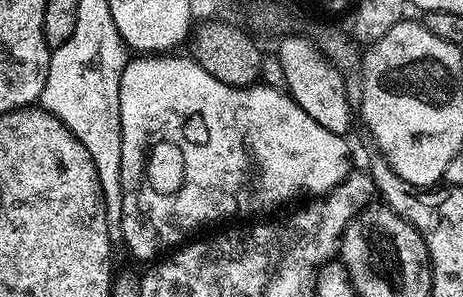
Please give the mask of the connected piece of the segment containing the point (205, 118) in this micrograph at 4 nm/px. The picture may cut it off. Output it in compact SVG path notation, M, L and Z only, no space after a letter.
M168 53L161 57L132 57L124 66L120 82L120 116L122 117L122 213L118 220L120 231L124 234L124 243L136 259L155 260L173 249L179 248L189 237L195 236L203 223L212 223L215 219L224 219L227 215L236 215L239 211L256 211L259 207L280 207L291 201L295 195L319 197L328 194L353 170L354 164L348 160L348 139L343 135L330 133L322 129L310 113L303 111L291 95L263 85L250 87L231 87L218 77L210 77L206 69L195 58L183 59L180 53Z

